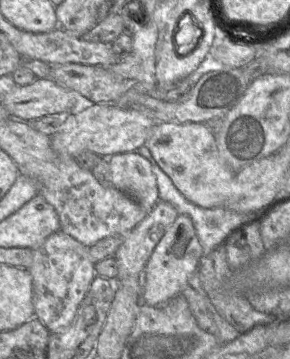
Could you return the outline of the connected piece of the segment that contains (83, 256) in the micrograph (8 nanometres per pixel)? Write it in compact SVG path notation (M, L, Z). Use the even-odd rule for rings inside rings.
M57 231L35 249L33 262L28 270L33 280L34 317L51 333L65 329L73 322L91 282L97 275L89 255L89 247L63 231Z

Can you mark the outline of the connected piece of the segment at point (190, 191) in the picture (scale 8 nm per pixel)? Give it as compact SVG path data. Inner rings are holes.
M156 122L150 130L145 146L189 201L208 209L226 203L232 191L235 172L219 158L215 135L204 123Z

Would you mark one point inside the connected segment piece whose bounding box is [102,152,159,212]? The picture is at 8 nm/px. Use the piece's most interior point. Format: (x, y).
(131, 173)

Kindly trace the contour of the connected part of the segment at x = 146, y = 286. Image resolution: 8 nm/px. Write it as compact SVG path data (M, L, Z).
M180 214L155 247L142 277L142 301L148 306L160 306L180 294L198 267L204 249L198 239L192 219Z

